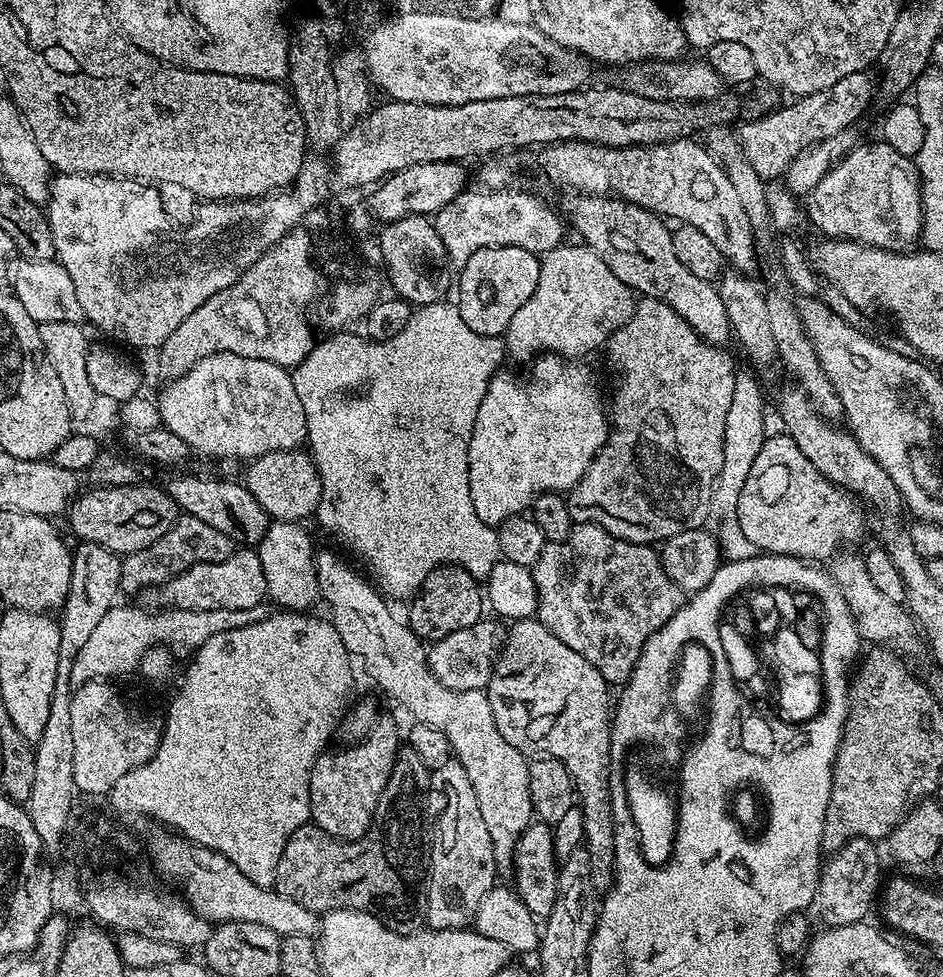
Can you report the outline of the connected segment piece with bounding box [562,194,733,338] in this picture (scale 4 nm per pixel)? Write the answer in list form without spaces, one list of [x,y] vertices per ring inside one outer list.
[[[568,194],[562,202],[567,223],[588,247],[594,249],[633,293],[672,305],[690,327],[705,338],[733,335],[728,311],[715,283],[698,278],[678,262],[674,254],[672,228],[656,213],[639,208],[629,200],[608,194]]]

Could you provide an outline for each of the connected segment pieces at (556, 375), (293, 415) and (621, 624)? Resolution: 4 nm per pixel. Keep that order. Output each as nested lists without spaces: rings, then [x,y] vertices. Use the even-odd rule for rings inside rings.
[[[555,354],[541,355],[536,362],[532,373],[525,380],[519,380],[512,372],[497,371],[488,383],[488,389],[482,402],[478,404],[478,414],[474,418],[466,461],[470,498],[474,502],[474,514],[478,514],[482,522],[493,526],[500,525],[509,516],[523,513],[540,493],[548,492],[550,442],[556,440],[556,458],[560,464],[560,476],[552,478],[552,493],[564,494],[576,487],[592,464],[592,459],[600,453],[608,440],[610,416],[606,411],[605,401],[604,404],[600,401],[599,390],[592,385],[592,376],[584,362],[577,362],[572,358],[563,360]]]
[[[217,352],[215,356],[202,358],[187,374],[167,381],[163,386],[165,388],[158,395],[161,425],[167,431],[178,434],[189,449],[196,451],[197,448],[208,456],[237,456],[243,462],[251,462],[268,452],[295,449],[308,439],[308,416],[298,398],[298,390],[294,390],[291,371],[274,362]],[[243,416],[260,424],[260,432],[240,428]]]
[[[580,522],[573,527],[564,541],[554,541],[545,543],[541,551],[541,556],[531,566],[530,571],[534,582],[536,583],[536,614],[538,619],[546,625],[556,638],[562,638],[562,642],[566,642],[566,646],[570,646],[570,650],[575,650],[578,654],[582,654],[582,658],[586,658],[586,662],[590,662],[590,666],[594,666],[598,670],[598,674],[602,674],[602,678],[608,681],[609,685],[616,686],[620,684],[632,672],[632,667],[636,664],[636,659],[640,656],[640,651],[644,648],[644,643],[651,638],[655,632],[659,633],[663,629],[665,623],[672,619],[677,612],[681,611],[684,600],[681,585],[678,585],[670,579],[666,574],[666,570],[660,561],[660,553],[654,547],[647,548],[644,544],[635,544],[632,540],[623,540],[620,536],[612,536],[609,529],[601,528],[599,524],[591,522]]]

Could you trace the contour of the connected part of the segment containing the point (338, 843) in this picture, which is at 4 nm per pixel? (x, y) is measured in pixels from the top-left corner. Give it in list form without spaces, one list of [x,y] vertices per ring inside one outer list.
[[[311,822],[302,825],[286,842],[285,849],[278,858],[274,888],[286,898],[306,906],[317,914],[323,914],[334,908],[353,908],[376,916],[396,932],[412,934],[421,927],[416,921],[416,912],[408,908],[408,900],[404,900],[404,892],[400,892],[400,880],[396,880],[396,876],[388,872],[388,864],[380,860],[380,848],[376,848],[376,844],[360,844],[357,840],[339,840],[326,834],[326,830],[316,827]]]

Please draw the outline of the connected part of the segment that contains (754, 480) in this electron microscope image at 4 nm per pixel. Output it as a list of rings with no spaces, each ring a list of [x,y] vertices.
[[[769,435],[765,439],[762,450],[758,450],[754,464],[750,466],[750,472],[746,474],[746,480],[742,482],[742,492],[738,494],[738,526],[742,534],[750,538],[753,549],[784,552],[787,556],[799,556],[813,562],[824,562],[824,559],[827,561],[835,557],[842,546],[852,546],[855,540],[866,536],[865,509],[861,501],[848,489],[840,488],[833,480],[827,480],[812,465],[810,458],[806,458],[806,454],[798,450],[791,436],[779,435]]]

